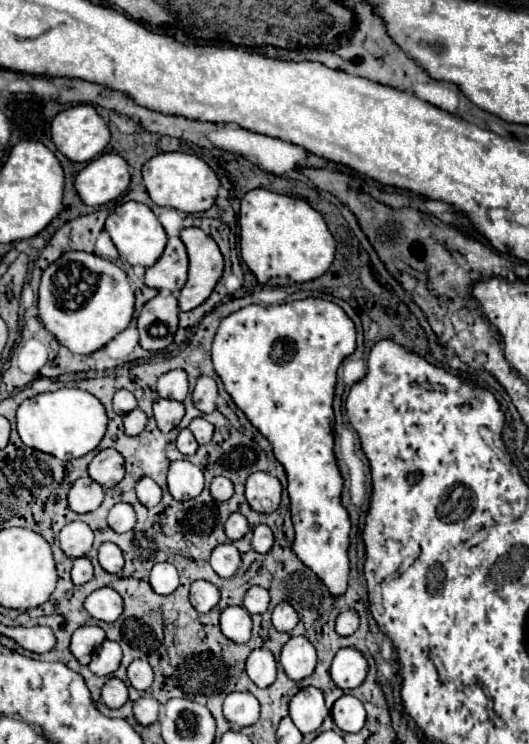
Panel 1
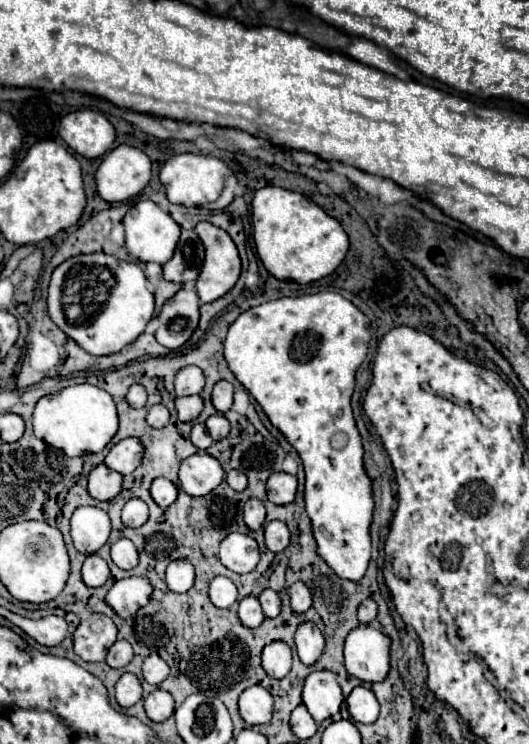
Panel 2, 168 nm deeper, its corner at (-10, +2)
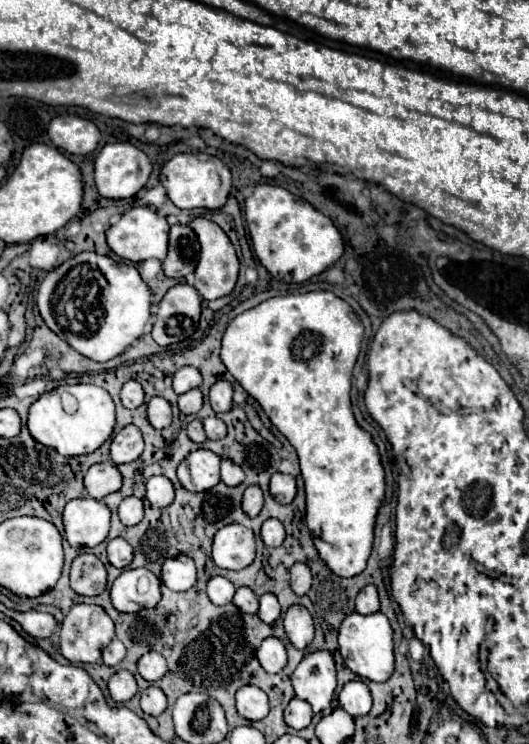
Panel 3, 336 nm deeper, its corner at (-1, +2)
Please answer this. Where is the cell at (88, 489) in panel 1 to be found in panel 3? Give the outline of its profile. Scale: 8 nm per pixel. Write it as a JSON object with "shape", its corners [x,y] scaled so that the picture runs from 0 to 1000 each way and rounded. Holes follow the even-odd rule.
{"shape":[[[212,620],[181,622],[159,638],[159,655],[163,655],[166,665],[185,673],[193,668],[223,660],[227,652],[231,652],[231,638]]]}

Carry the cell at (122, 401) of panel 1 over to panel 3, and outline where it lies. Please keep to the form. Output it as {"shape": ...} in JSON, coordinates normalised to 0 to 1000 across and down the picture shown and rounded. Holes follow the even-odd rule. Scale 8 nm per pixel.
{"shape":[[[242,512],[234,515],[231,520],[231,528],[227,528],[227,539],[238,550],[257,550],[272,542],[272,526],[265,520],[261,512]]]}

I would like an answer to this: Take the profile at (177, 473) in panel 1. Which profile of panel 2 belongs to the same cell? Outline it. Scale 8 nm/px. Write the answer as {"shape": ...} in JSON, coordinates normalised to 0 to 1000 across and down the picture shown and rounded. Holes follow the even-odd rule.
{"shape":[[[395,609],[353,614],[338,630],[338,647],[350,663],[372,668],[399,663],[425,641],[418,622]]]}

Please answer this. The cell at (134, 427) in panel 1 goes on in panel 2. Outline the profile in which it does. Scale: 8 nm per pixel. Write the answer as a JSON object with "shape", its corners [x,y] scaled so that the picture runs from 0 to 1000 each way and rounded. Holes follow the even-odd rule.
{"shape":[[[289,544],[282,550],[282,555],[278,555],[278,569],[285,574],[293,574],[293,577],[304,577],[304,574],[312,574],[319,569],[319,560],[323,558],[319,558],[319,552],[316,552],[312,544]]]}

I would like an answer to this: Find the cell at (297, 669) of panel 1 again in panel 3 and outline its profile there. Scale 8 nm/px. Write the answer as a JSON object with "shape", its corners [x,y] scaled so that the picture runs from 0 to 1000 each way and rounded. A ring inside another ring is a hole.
{"shape":[[[552,813],[541,821],[541,827],[537,827],[537,845],[541,845],[541,853],[544,853],[548,864],[560,872],[578,872],[590,864],[590,859],[594,859],[590,829],[567,813]]]}

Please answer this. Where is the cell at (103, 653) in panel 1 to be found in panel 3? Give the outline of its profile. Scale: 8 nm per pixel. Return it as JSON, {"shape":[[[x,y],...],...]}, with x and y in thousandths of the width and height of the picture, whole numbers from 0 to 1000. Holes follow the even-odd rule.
{"shape":[[[216,859],[216,862],[193,875],[193,891],[197,891],[197,894],[227,894],[234,883],[238,883],[238,870],[234,870],[231,862],[223,862],[223,859]]]}

